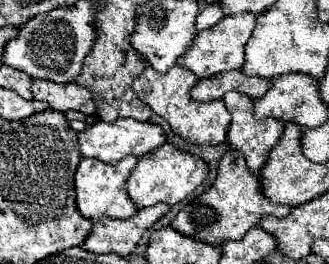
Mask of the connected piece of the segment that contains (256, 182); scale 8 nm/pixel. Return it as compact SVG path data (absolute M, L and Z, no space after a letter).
M228 149L224 157L218 163L216 171L216 181L214 185L194 201L188 203L170 223L178 233L210 243L210 245L224 245L226 241L238 241L246 235L248 229L256 227L262 217L274 215L274 217L286 217L292 207L288 205L276 205L260 195L260 179L256 173L252 173L246 167L244 155L238 153L236 149Z

